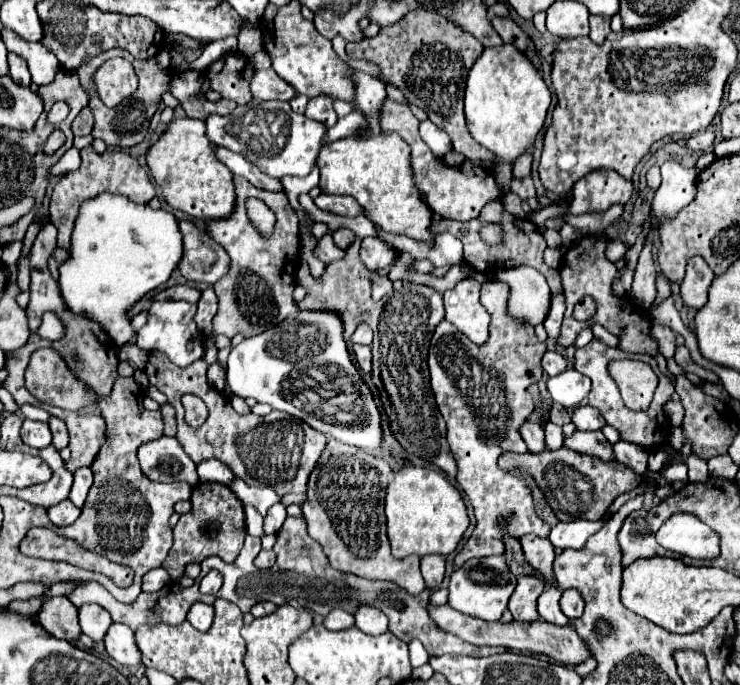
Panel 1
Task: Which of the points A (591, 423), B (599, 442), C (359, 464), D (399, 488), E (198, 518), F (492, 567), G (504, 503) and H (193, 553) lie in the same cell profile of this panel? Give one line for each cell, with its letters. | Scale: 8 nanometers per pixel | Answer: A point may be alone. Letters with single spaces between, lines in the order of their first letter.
A
B
C
D
E H
F
G

